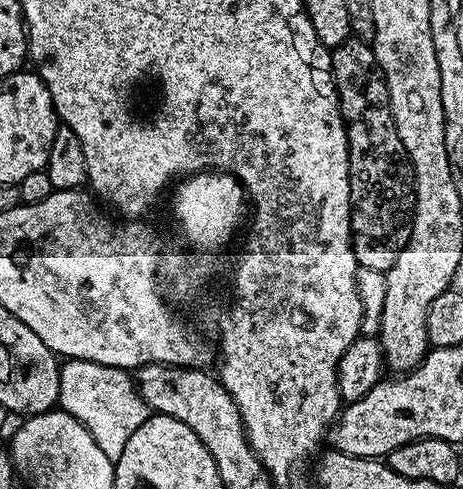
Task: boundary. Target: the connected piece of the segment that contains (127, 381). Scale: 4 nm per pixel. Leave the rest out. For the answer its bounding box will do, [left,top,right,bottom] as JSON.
[59,359,150,461]

